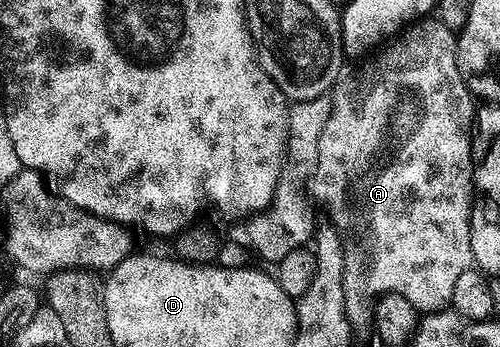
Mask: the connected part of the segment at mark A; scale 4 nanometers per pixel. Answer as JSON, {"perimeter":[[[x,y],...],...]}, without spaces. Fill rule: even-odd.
{"perimeter":[[[424,18],[404,28],[386,47],[376,51],[366,61],[368,64],[356,76],[349,77],[347,81],[344,79],[334,89],[329,122],[325,122],[325,130],[321,130],[319,157],[315,174],[309,181],[309,192],[314,199],[316,196],[331,210],[332,220],[330,221],[339,232],[339,237],[343,240],[344,245],[351,250],[363,248],[363,264],[355,258],[348,259],[347,262],[348,273],[355,274],[363,268],[363,288],[359,284],[350,285],[349,296],[352,301],[361,299],[363,292],[365,295],[371,296],[370,298],[376,297],[378,294],[396,292],[408,300],[420,313],[438,312],[450,305],[453,298],[453,285],[456,284],[457,277],[465,274],[465,270],[469,270],[473,266],[471,258],[471,206],[473,203],[471,142],[473,117],[477,108],[476,105],[471,105],[473,103],[471,91],[461,78],[461,70],[457,70],[456,39],[456,33],[451,32],[449,26],[442,24],[438,18]]]}

